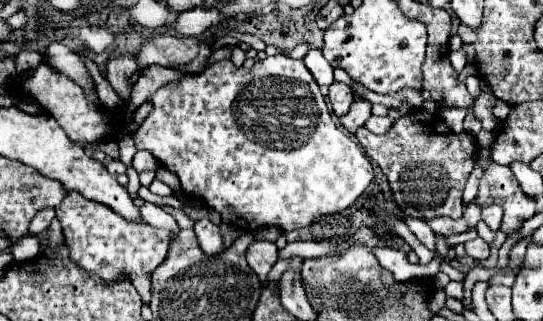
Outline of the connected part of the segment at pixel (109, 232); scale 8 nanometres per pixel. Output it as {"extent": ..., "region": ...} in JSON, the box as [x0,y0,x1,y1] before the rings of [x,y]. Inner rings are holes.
{"extent":[57,193,169,303],"region":[[[69,193],[57,207],[57,219],[63,227],[63,235],[67,237],[67,247],[71,251],[71,259],[89,273],[101,275],[103,281],[117,281],[117,275],[125,273],[131,277],[137,287],[141,299],[145,303],[151,301],[151,281],[149,275],[153,269],[165,259],[169,249],[169,229],[157,229],[149,223],[127,221],[107,205],[97,201],[89,201],[79,193]]]}

